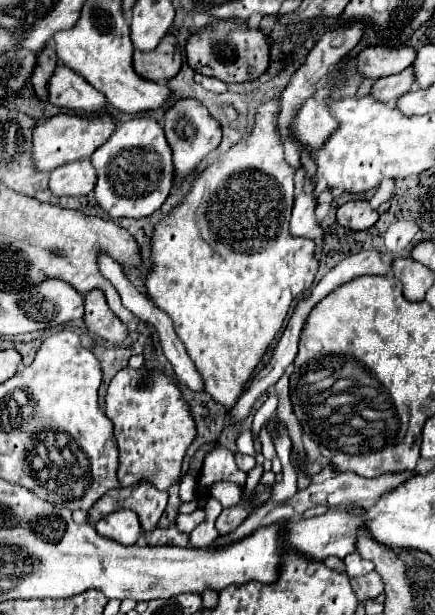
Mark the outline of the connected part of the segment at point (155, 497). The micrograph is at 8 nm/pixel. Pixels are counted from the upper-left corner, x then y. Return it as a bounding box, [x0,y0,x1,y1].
[87,482,167,532]

